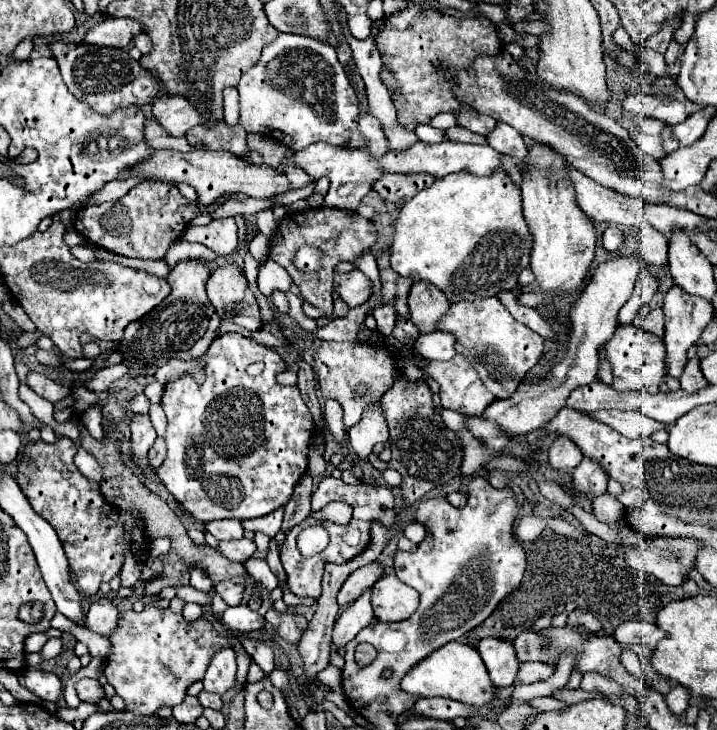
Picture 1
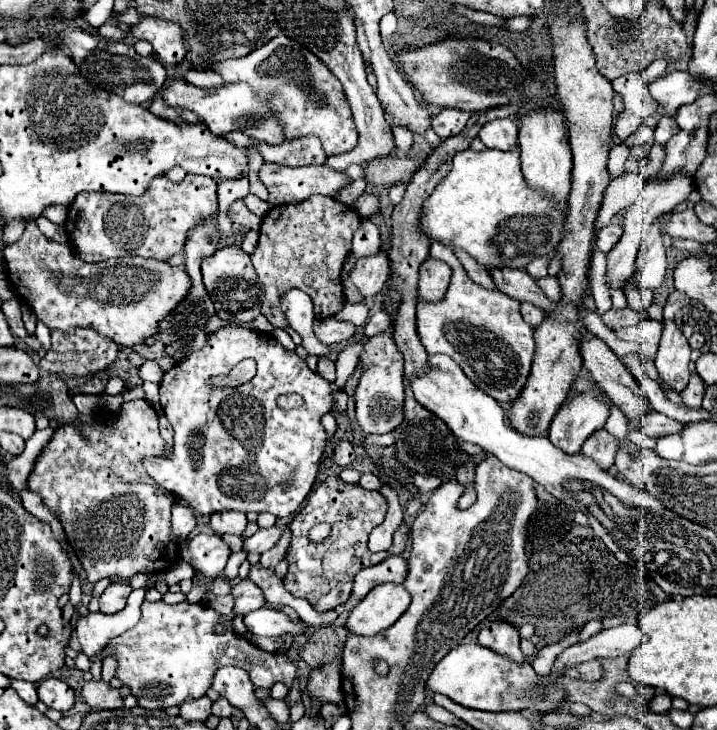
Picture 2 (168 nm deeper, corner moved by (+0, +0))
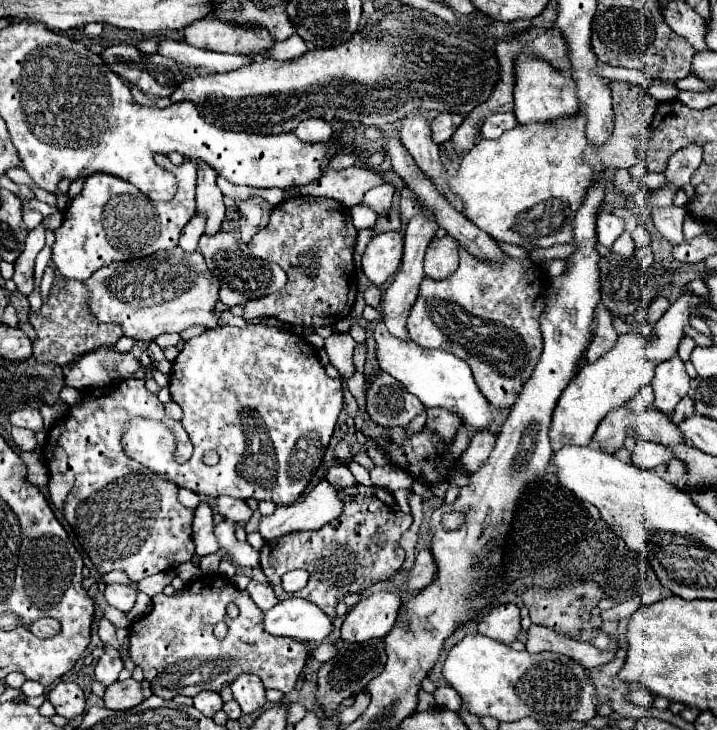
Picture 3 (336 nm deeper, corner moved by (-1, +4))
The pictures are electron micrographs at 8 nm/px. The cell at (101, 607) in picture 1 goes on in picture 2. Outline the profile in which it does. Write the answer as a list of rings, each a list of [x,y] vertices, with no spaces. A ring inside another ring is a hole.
[[[119,581],[111,583],[105,589],[105,593],[101,595],[101,599],[99,599],[101,611],[103,613],[117,613],[117,611],[121,611],[125,607],[127,597],[129,597],[131,591],[133,591],[133,587],[129,583],[119,583]]]

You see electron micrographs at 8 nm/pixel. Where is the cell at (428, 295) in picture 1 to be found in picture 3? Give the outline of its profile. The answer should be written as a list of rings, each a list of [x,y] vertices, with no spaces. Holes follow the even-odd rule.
[[[446,235],[444,239],[432,239],[424,257],[424,275],[430,279],[446,279],[458,267],[458,247],[456,241]]]

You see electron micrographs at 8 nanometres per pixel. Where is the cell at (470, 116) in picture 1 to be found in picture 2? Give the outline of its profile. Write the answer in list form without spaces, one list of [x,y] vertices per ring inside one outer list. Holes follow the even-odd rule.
[[[443,109],[439,115],[435,115],[431,119],[431,129],[441,139],[447,139],[447,137],[457,135],[459,131],[463,131],[463,127],[465,127],[469,117],[471,117],[469,113],[463,113],[459,109]]]

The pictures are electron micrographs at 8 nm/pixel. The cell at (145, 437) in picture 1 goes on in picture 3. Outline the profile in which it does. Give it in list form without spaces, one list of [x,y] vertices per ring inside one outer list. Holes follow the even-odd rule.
[[[126,379],[112,387],[92,389],[82,395],[82,403],[70,407],[66,421],[56,423],[48,431],[48,439],[42,451],[42,457],[50,471],[50,483],[48,483],[48,497],[52,505],[62,509],[64,519],[72,527],[72,531],[78,535],[78,541],[82,549],[88,553],[90,561],[98,569],[98,573],[110,573],[114,569],[126,571],[132,581],[140,581],[144,577],[150,577],[160,571],[174,571],[180,563],[186,563],[192,559],[192,517],[194,511],[182,507],[176,499],[178,487],[170,483],[162,475],[154,475],[140,463],[128,459],[124,455],[124,445],[120,445],[124,425],[132,419],[156,419],[166,423],[174,437],[176,437],[175,459],[183,464],[190,459],[193,453],[193,445],[182,429],[180,421],[172,421],[164,415],[164,407],[158,401],[156,395],[148,393],[144,387],[144,381]]]

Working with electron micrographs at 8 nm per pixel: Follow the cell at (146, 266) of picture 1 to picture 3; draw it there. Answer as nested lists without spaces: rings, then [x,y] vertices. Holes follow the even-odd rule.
[[[194,215],[180,235],[180,247],[186,253],[194,253],[198,249],[198,241],[200,241],[202,233],[204,233],[204,219],[200,215]]]

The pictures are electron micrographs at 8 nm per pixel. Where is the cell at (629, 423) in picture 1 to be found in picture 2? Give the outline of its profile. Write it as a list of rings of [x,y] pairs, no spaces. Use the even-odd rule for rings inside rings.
[[[651,411],[651,413],[645,417],[643,423],[629,423],[629,425],[645,431],[649,437],[655,437],[655,439],[665,437],[665,435],[671,435],[671,433],[679,433],[679,431],[683,431],[683,427],[685,427],[685,423],[675,421],[675,419],[671,419],[671,417],[667,417],[667,415],[661,415],[661,413],[657,413],[657,411]]]

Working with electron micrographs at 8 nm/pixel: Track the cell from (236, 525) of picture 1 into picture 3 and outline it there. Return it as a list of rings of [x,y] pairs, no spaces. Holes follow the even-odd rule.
[[[218,497],[216,503],[214,503],[214,511],[222,519],[228,519],[228,521],[234,521],[234,523],[244,523],[252,515],[248,505],[240,499],[234,499],[234,497]]]

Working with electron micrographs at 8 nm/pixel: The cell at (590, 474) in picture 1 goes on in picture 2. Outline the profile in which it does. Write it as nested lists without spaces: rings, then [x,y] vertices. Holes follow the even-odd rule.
[[[597,429],[585,441],[581,453],[587,455],[587,457],[591,457],[591,459],[595,459],[603,469],[611,469],[617,449],[619,449],[617,439],[611,433],[607,433],[607,429]]]

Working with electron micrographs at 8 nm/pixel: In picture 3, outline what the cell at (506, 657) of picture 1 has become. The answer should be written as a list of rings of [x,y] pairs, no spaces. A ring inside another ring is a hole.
[[[504,603],[492,607],[478,621],[478,633],[500,643],[514,643],[520,635],[520,609],[514,603]]]

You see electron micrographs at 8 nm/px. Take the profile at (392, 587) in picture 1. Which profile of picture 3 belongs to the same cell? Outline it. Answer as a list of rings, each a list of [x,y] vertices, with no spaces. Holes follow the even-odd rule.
[[[378,591],[360,599],[342,623],[342,639],[348,643],[384,637],[396,623],[402,597],[390,591]]]

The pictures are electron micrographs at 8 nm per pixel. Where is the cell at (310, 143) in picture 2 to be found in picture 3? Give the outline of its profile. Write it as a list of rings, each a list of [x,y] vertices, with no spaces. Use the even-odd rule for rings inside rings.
[[[306,119],[298,123],[294,135],[304,143],[328,143],[332,137],[332,129],[324,119]]]

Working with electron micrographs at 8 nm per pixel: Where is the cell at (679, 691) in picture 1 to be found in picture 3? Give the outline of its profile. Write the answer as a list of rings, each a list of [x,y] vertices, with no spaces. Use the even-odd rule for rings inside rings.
[[[634,687],[628,693],[628,699],[636,705],[642,705],[642,707],[652,707],[652,703],[654,703],[654,695],[646,687]]]

